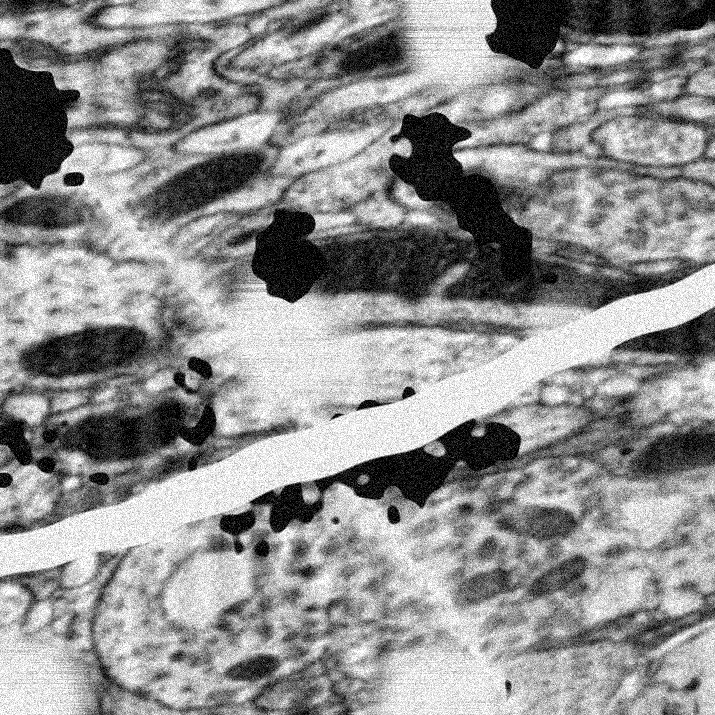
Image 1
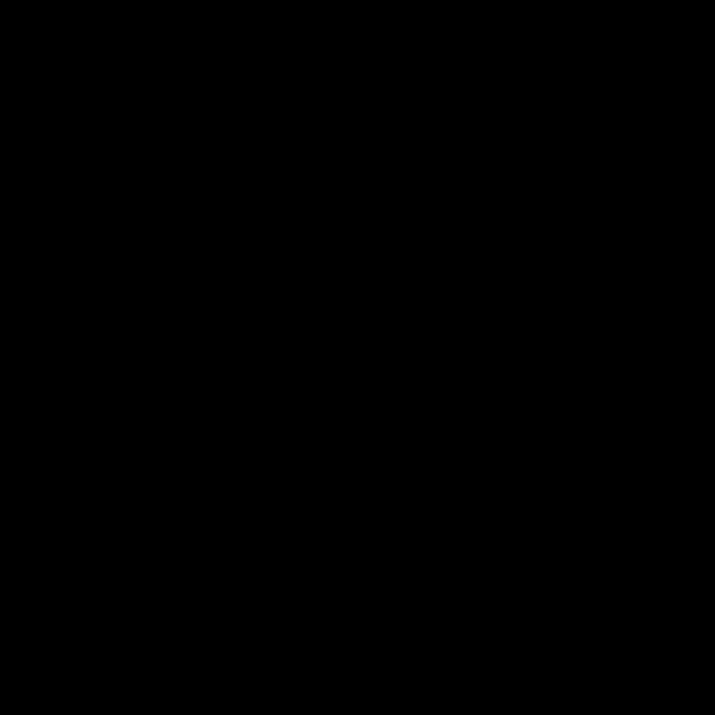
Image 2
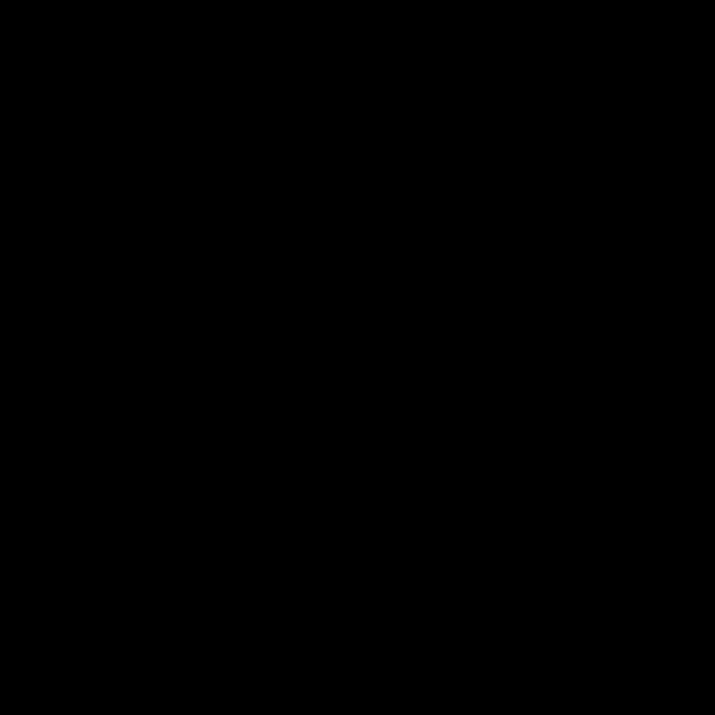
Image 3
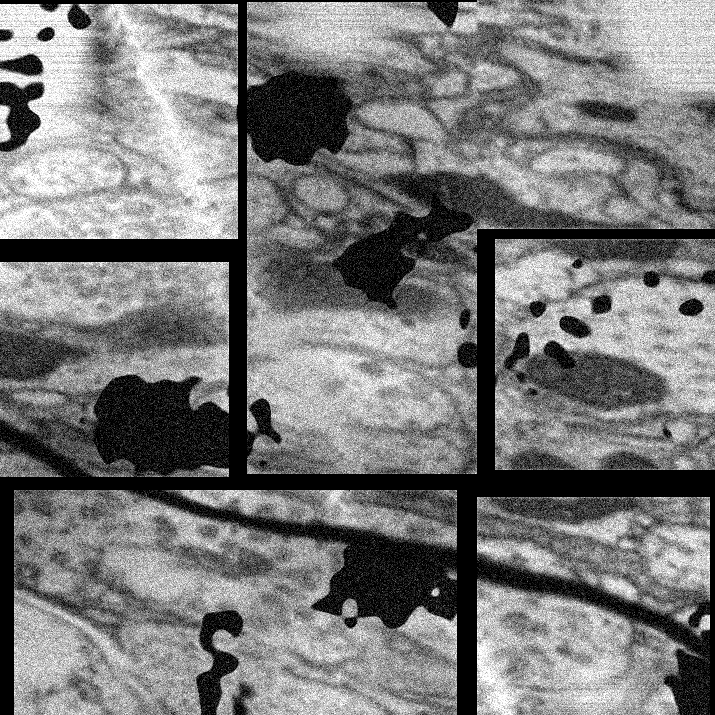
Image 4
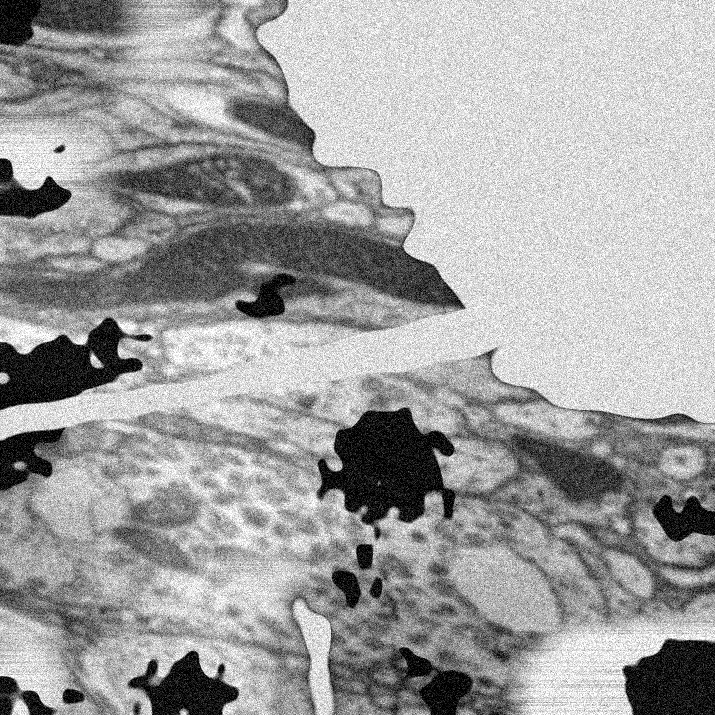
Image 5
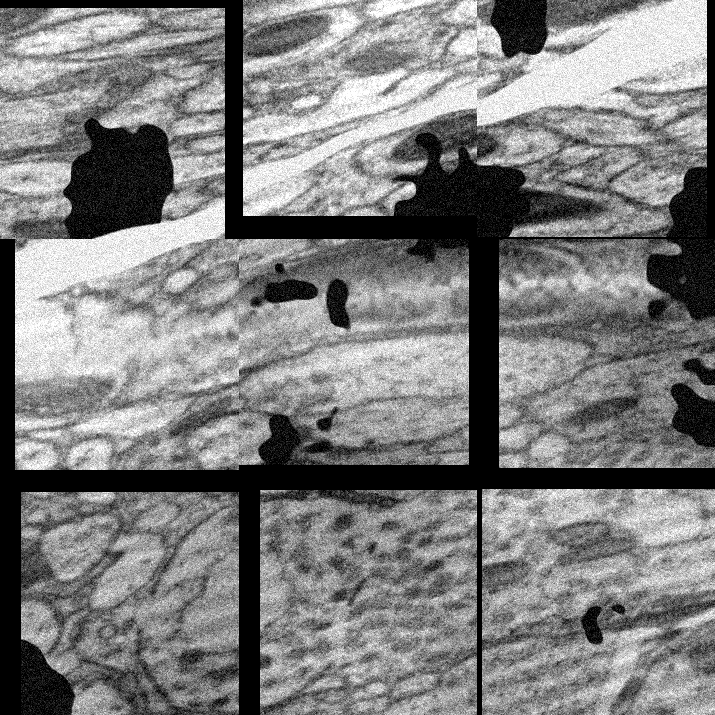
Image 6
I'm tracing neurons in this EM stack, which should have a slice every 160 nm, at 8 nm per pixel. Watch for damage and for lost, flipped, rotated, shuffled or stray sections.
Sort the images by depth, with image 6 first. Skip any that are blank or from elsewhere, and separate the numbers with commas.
6, 5, 1, 4

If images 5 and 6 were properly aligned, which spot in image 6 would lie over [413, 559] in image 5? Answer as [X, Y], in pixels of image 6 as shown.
[321, 571]

